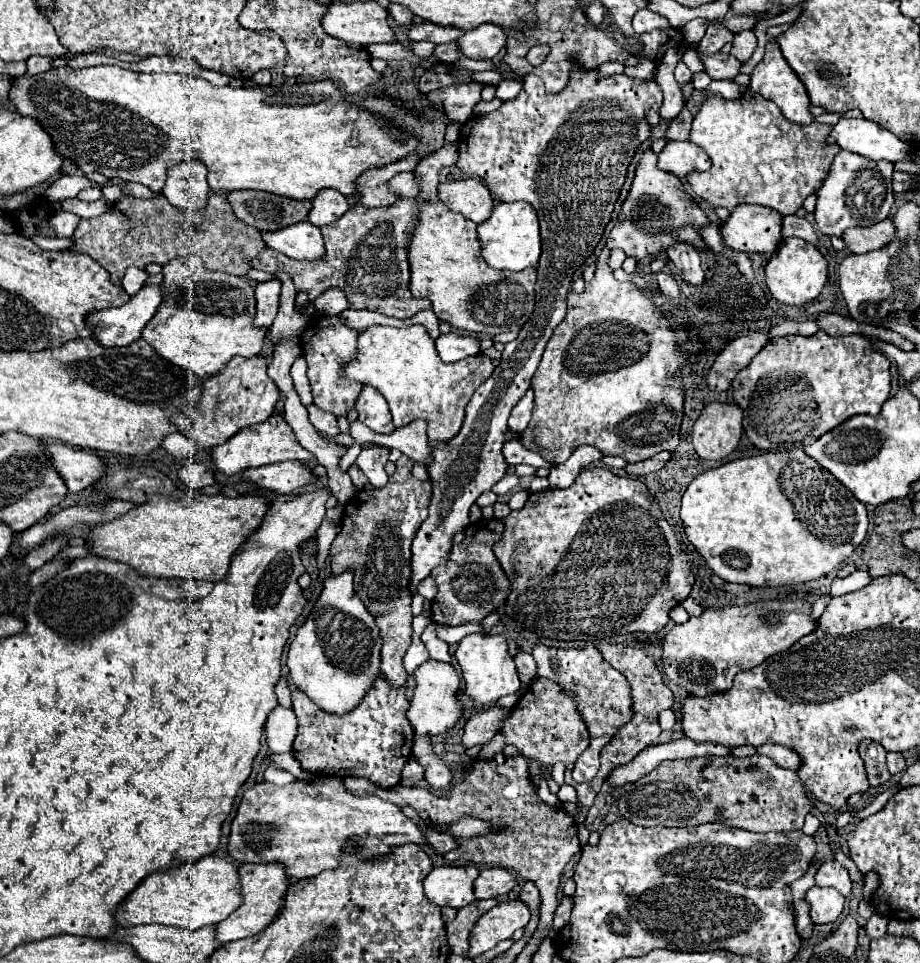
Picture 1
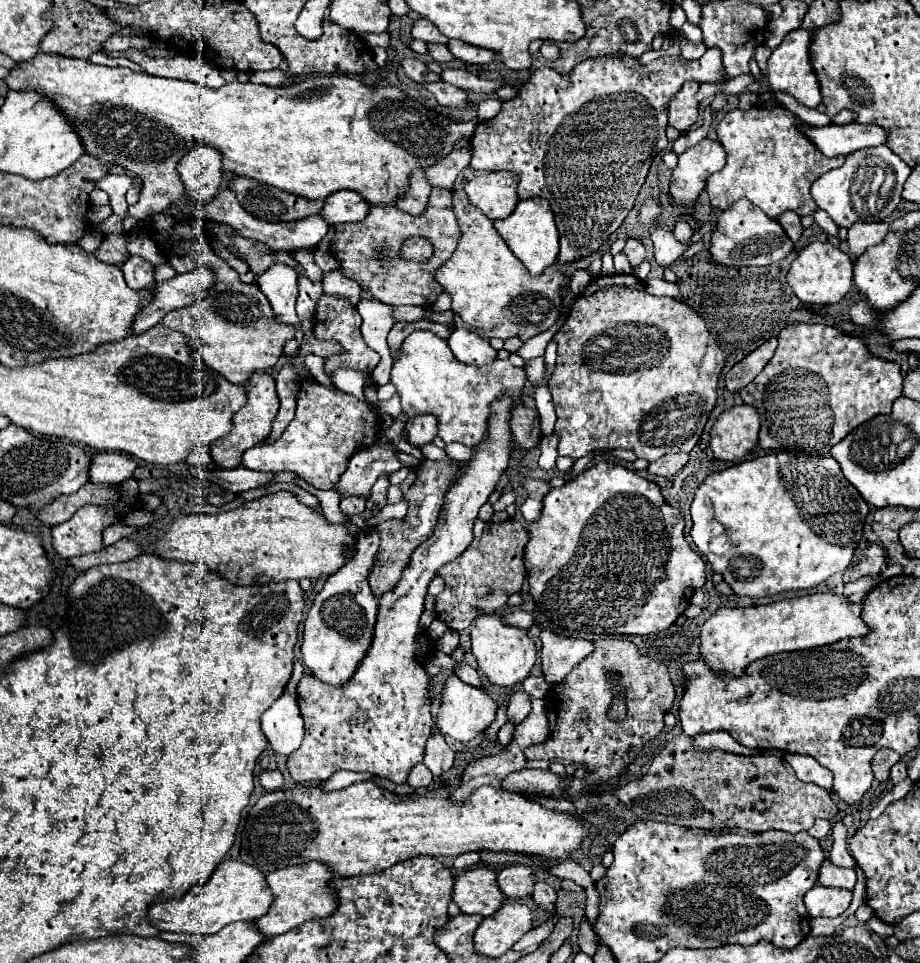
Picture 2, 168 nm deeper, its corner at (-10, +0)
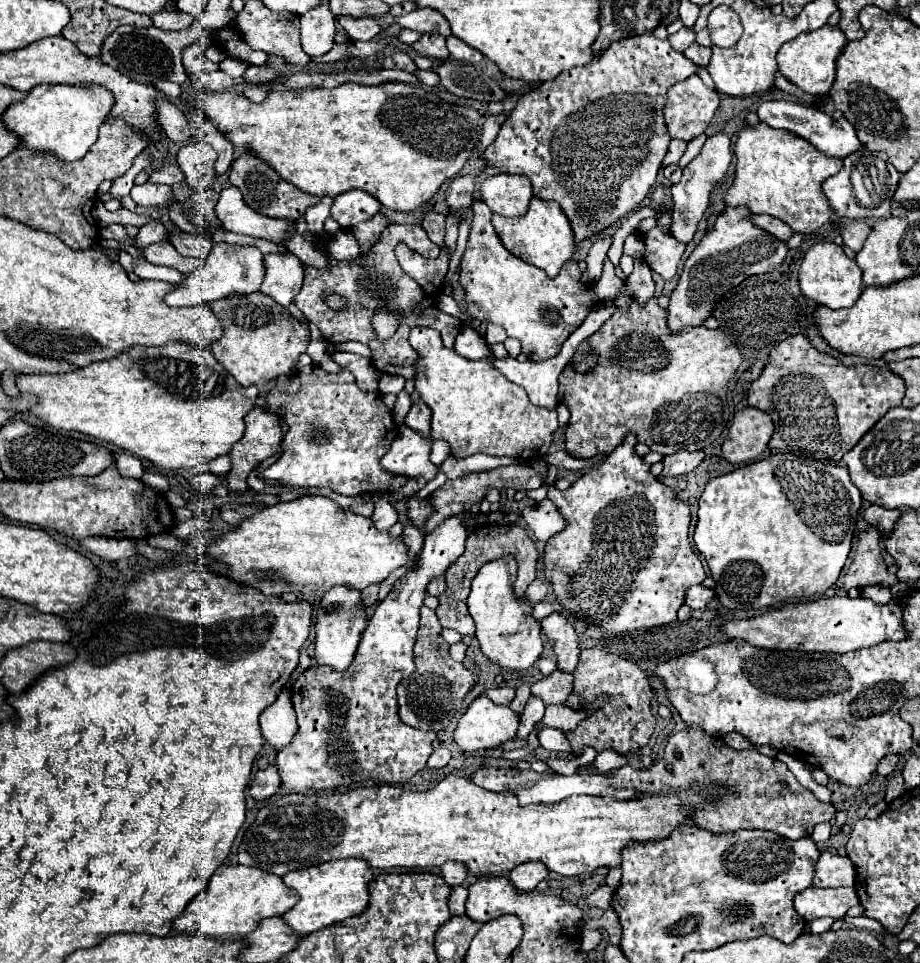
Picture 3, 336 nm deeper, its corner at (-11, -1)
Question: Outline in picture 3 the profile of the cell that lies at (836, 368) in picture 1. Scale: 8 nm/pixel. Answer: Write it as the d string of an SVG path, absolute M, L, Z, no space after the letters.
M796 334L780 342L776 348L772 348L762 374L758 380L752 382L748 390L748 404L764 410L770 414L770 418L776 424L776 430L770 438L770 448L776 450L802 450L808 454L826 454L836 460L834 464L842 464L842 456L850 452L858 440L894 406L902 404L904 398L904 380L890 372L888 368L876 368L876 366L844 366L838 358L832 358L828 354L822 354L812 348L810 340L804 334Z

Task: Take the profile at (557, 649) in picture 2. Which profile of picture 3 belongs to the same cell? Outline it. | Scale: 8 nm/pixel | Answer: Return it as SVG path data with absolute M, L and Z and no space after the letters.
M558 612L546 616L540 620L544 634L548 636L548 642L552 644L556 656L558 656L558 668L564 672L574 672L580 656L578 638L574 632L574 626Z

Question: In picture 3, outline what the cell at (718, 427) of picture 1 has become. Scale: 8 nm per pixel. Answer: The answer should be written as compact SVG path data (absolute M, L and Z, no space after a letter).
M742 408L736 412L728 436L722 444L722 454L732 464L742 464L758 458L774 432L772 418L756 408Z

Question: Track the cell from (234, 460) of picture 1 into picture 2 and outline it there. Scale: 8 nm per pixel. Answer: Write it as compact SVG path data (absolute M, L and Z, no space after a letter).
M305 379L301 383L301 389L297 393L297 413L295 419L289 423L289 427L283 431L283 435L273 445L255 445L243 453L243 467L255 469L255 471L293 471L301 479L305 479L309 485L317 489L333 489L339 481L341 473L345 471L349 459L359 449L371 445L375 437L381 431L381 419L373 407L363 407L359 399L355 399L349 393L329 389L321 383L315 383L313 379Z

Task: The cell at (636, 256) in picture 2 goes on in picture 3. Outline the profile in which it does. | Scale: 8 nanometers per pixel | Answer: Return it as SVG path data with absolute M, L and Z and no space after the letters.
M644 260L634 262L634 272L628 276L628 290L632 298L638 304L648 304L648 300L654 296L654 280L650 268L644 264Z

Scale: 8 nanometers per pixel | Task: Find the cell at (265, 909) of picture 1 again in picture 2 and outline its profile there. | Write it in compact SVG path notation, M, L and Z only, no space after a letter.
M311 861L311 863L303 863L303 865L295 865L295 867L283 867L283 869L267 873L265 879L273 893L273 903L263 917L253 921L253 925L265 937L275 937L275 935L287 933L289 929L309 921L309 919L327 917L337 909L337 897L329 889L329 881L333 879L333 875L319 861Z

